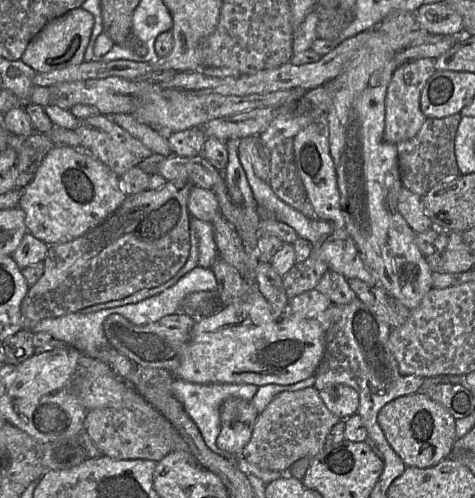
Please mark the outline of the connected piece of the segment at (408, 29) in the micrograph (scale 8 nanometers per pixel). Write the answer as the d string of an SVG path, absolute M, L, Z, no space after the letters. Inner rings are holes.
M404 11L391 13L374 27L379 33L371 37L370 52L351 62L342 74L332 81L338 83L339 87L327 114L329 147L337 175L345 230L353 238L363 263L377 279L377 284L412 310L433 288L433 272L416 244L416 234L398 211L398 196L403 185L398 167L397 145L384 139L385 100L390 81L398 67L397 54L410 47L412 41L425 32L419 27L415 13Z

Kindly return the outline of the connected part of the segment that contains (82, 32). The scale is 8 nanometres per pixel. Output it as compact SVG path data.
M76 8L50 21L28 44L21 61L36 73L48 73L83 63L94 18L92 14Z

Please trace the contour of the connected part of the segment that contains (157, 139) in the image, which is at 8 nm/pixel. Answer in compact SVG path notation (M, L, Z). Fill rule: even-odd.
M113 114L108 117L153 153L160 154L166 158L174 155L168 143L167 135L137 122L131 114Z

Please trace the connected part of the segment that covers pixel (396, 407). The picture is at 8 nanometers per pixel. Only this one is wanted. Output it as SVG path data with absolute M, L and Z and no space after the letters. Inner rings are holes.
M423 392L400 396L378 413L378 423L387 442L406 467L427 468L450 456L457 439L455 420L443 405Z

